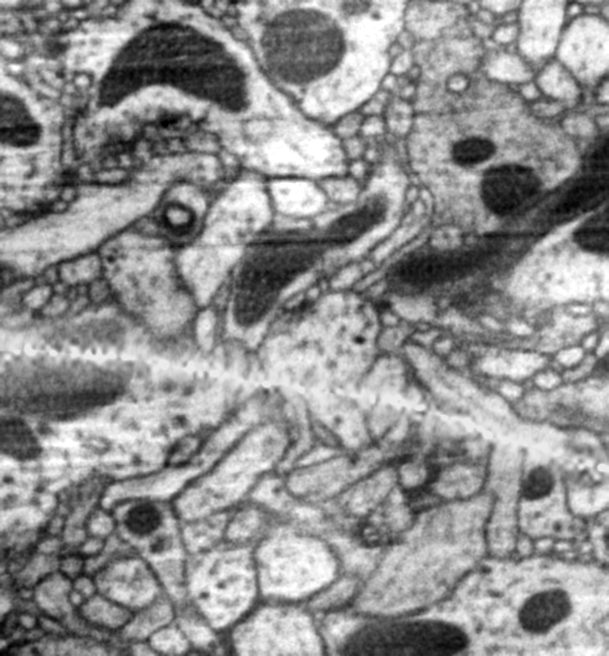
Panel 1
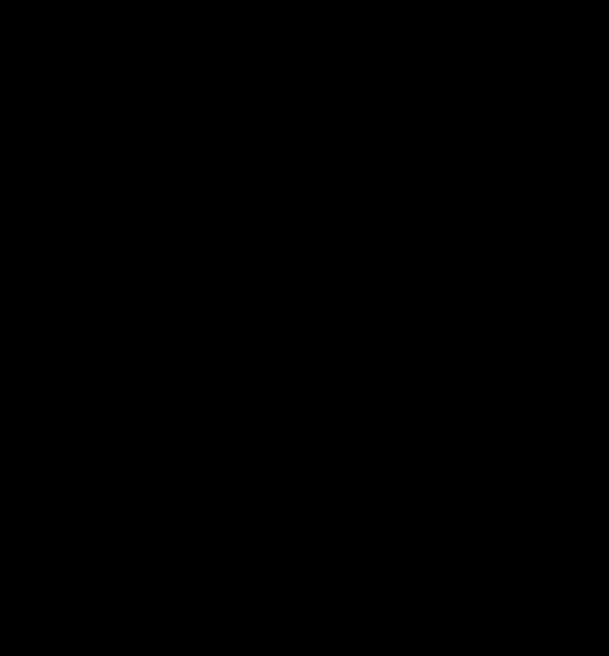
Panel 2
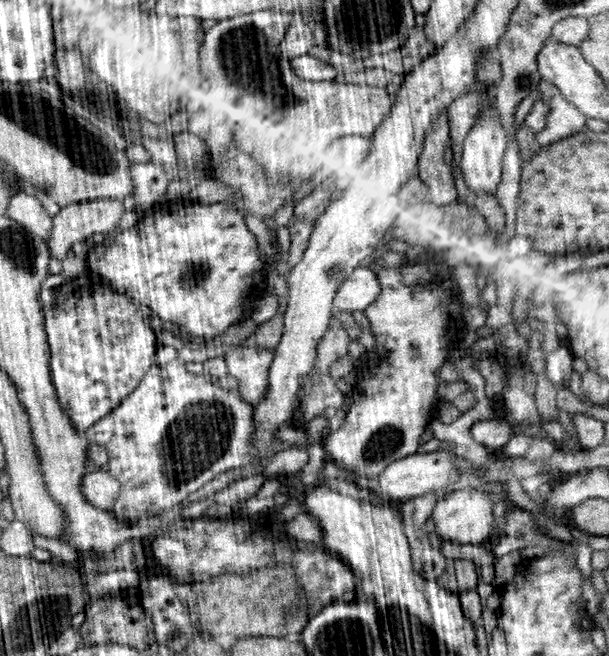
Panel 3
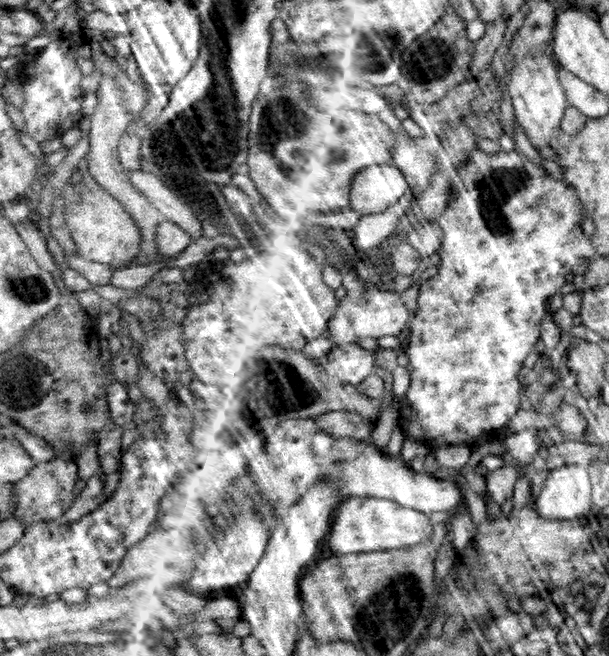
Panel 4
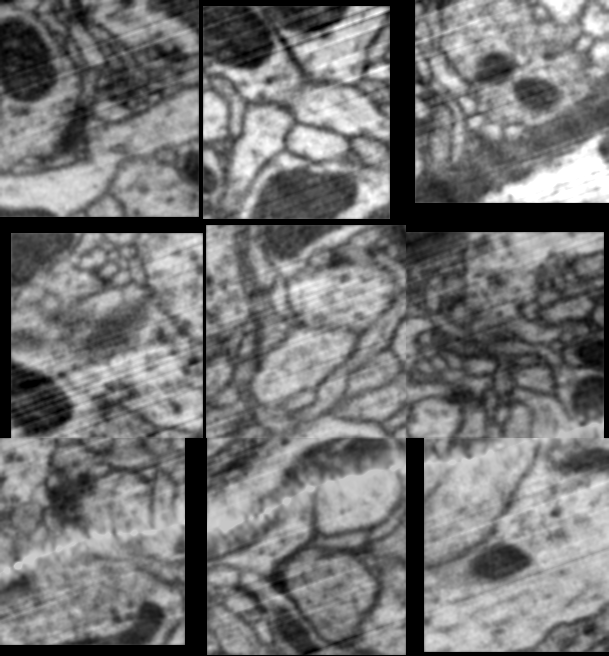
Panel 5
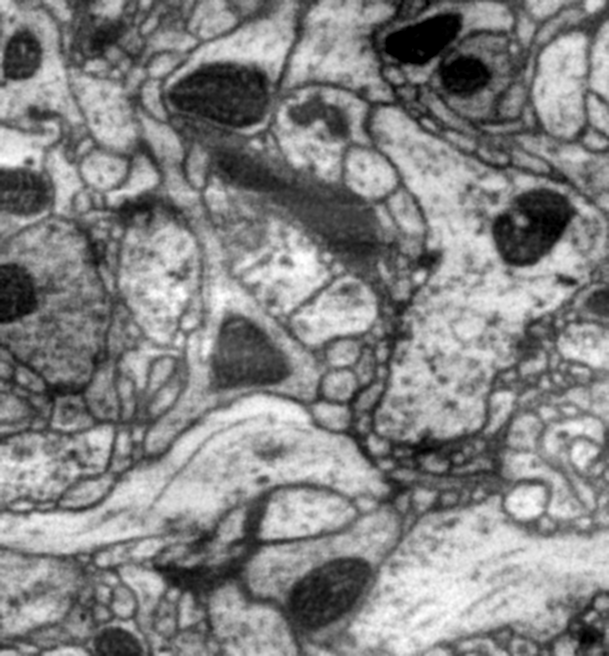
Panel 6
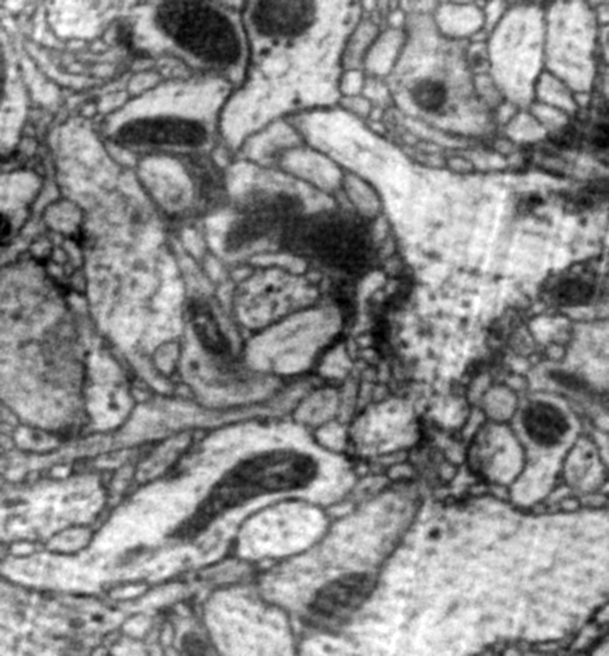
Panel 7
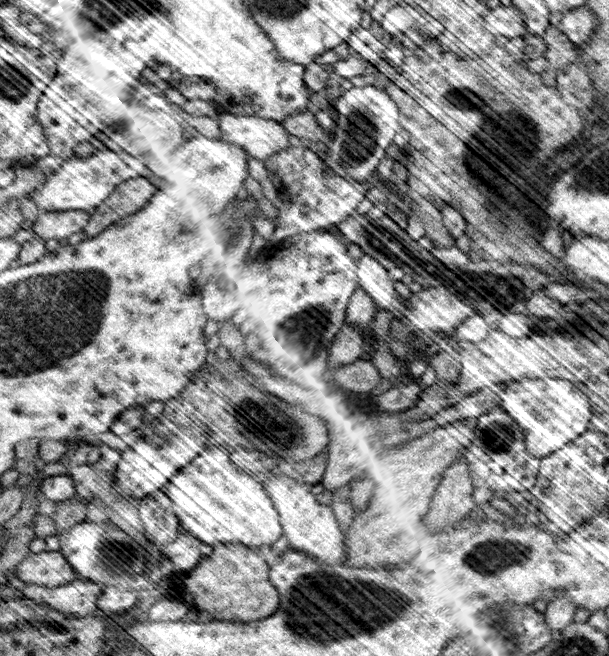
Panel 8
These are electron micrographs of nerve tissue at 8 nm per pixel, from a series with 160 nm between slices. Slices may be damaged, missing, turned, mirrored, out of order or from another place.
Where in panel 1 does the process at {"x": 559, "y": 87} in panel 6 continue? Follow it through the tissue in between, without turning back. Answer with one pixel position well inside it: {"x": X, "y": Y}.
{"x": 543, "y": 17}

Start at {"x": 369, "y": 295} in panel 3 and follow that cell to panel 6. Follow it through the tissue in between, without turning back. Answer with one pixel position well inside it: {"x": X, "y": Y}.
{"x": 350, "y": 307}

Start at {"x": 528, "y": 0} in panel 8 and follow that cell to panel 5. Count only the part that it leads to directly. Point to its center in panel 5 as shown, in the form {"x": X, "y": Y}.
{"x": 596, "y": 22}

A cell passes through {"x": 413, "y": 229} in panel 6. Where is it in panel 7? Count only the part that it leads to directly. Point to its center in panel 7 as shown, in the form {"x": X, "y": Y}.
{"x": 367, "y": 203}

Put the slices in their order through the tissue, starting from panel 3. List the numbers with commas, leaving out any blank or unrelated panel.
3, 4, 6, 7, 5, 1, 8

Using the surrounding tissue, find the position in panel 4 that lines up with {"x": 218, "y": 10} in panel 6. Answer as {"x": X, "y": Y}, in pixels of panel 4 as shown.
{"x": 173, "y": 64}

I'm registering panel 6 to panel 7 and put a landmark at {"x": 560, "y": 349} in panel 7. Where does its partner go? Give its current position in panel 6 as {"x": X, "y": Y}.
{"x": 579, "y": 356}

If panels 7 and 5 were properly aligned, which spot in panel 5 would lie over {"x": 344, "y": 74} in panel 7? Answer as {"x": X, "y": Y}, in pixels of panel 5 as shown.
{"x": 370, "y": 61}

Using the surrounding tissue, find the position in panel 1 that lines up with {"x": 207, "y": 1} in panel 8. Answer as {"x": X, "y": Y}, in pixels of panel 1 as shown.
{"x": 228, "y": 57}

